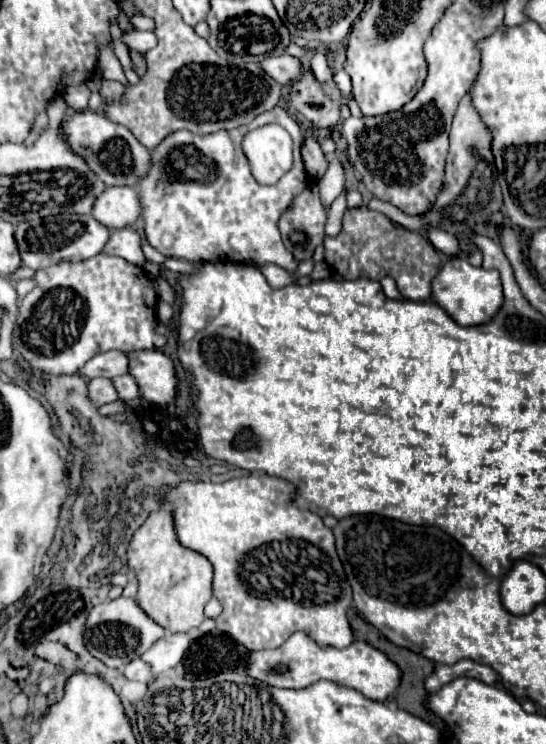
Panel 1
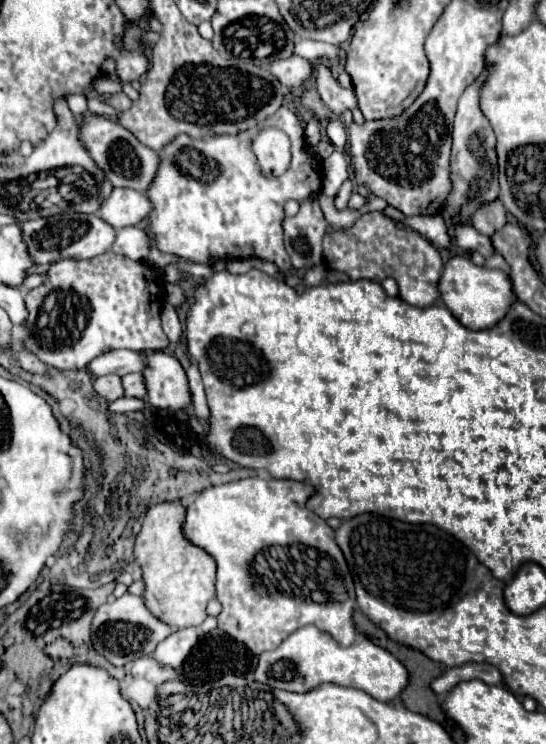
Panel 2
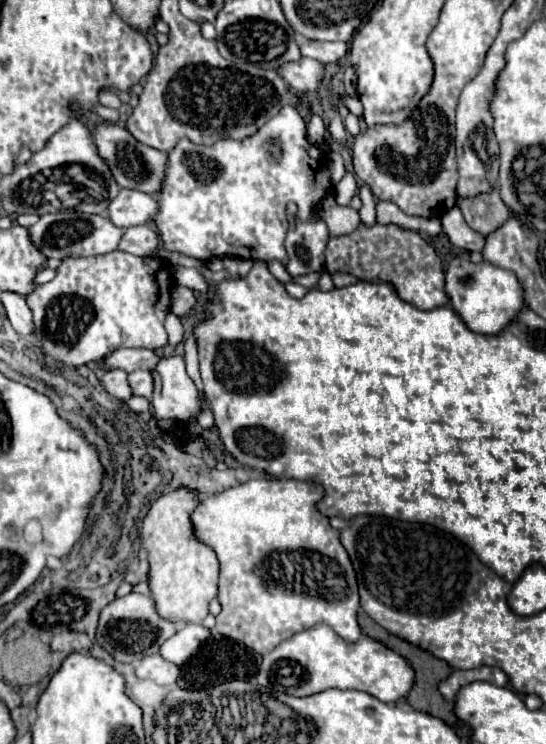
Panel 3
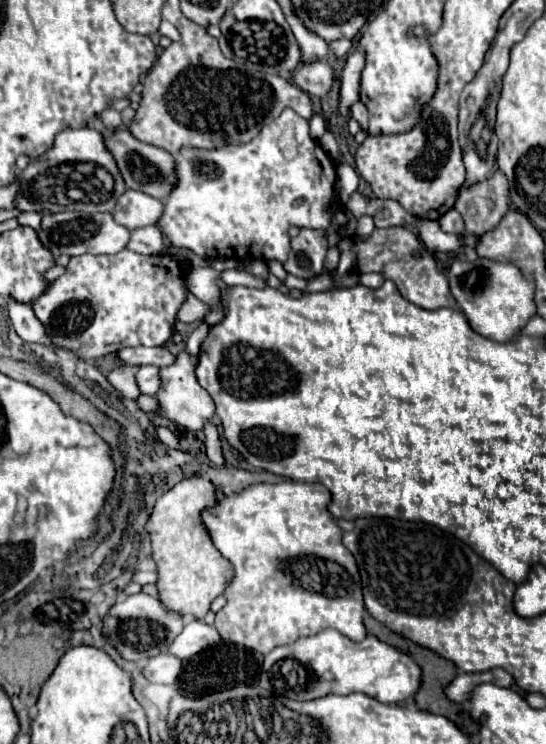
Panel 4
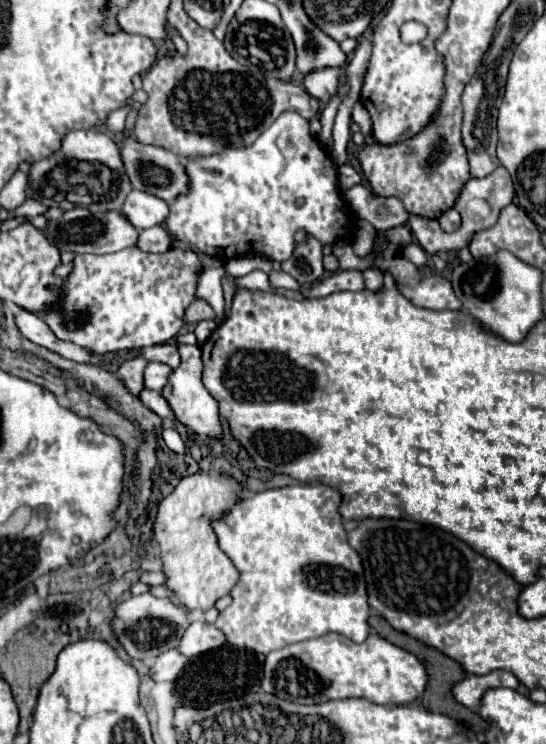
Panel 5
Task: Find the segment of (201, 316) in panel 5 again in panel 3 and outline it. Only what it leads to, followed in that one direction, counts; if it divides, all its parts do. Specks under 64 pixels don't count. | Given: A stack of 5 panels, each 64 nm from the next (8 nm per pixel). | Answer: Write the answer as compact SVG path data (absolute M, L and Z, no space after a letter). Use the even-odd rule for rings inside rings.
M174 286L172 290L172 312L176 316L184 316L192 310L196 298L192 294L190 288L184 288L184 286Z

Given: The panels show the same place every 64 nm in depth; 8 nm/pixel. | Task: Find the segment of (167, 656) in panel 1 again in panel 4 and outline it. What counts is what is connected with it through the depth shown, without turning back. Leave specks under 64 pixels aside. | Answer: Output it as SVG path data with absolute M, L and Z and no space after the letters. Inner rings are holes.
M192 620L184 626L180 636L176 636L176 640L172 640L172 644L168 644L166 652L180 658L180 660L188 660L190 656L198 654L208 644L218 642L218 640L220 640L220 636L212 626Z

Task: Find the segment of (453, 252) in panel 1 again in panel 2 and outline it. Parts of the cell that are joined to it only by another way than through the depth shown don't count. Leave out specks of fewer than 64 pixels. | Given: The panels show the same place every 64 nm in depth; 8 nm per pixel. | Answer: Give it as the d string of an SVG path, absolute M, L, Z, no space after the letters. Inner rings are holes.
M388 206L384 210L386 216L414 228L416 232L420 232L424 238L428 238L432 244L436 244L438 248L448 248L452 244L452 238L446 230L446 224L440 216L404 216L400 210Z

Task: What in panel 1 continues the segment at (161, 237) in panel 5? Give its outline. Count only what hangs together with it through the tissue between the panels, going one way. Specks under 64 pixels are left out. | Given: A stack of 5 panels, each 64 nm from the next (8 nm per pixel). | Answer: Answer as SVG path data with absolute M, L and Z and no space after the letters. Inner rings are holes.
M128 228L114 230L102 252L110 254L110 256L120 256L136 266L144 264L144 254L140 248L140 236Z

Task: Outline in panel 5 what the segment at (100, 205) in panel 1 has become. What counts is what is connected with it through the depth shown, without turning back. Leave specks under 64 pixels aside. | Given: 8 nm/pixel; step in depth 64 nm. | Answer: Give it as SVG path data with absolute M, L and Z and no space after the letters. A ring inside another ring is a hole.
M132 190L126 200L124 200L124 206L120 210L126 220L142 230L142 228L152 228L152 226L158 226L164 222L164 218L168 216L168 204L152 194L146 194L146 192L140 192L140 190Z

